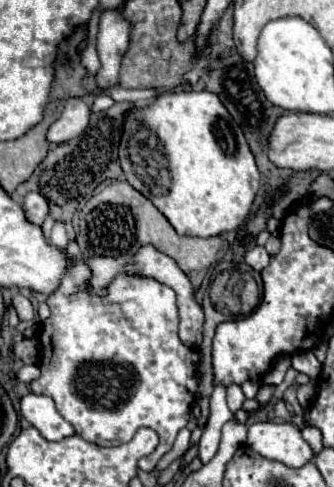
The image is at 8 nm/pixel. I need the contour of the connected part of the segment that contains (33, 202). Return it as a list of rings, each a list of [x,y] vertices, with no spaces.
[[[38,192],[26,194],[22,198],[22,206],[24,206],[30,222],[34,222],[34,224],[44,222],[44,216],[48,214],[48,202],[46,202],[46,198],[42,198],[42,194],[38,194]]]

